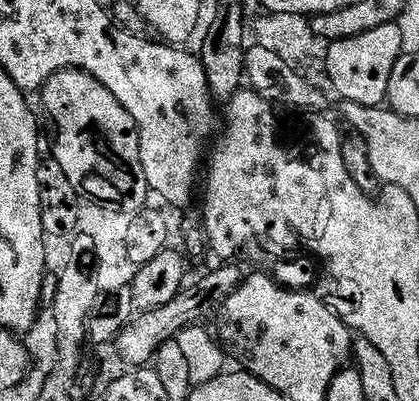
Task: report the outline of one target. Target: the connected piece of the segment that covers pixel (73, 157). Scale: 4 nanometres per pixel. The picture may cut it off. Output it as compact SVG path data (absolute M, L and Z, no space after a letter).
M69 68L52 74L40 90L42 104L54 123L54 152L52 159L60 162L68 182L88 199L105 206L121 206L135 214L147 207L152 193L148 178L144 178L144 162L140 162L142 139L138 124L116 102L116 94L108 90L92 74Z

